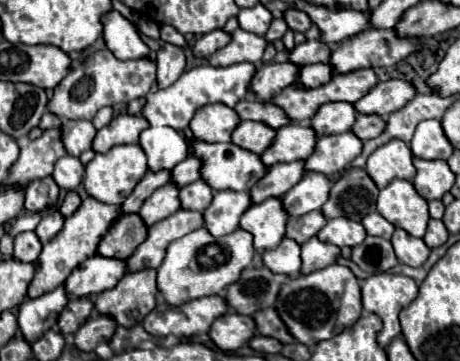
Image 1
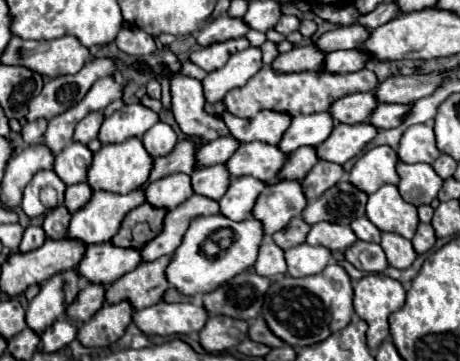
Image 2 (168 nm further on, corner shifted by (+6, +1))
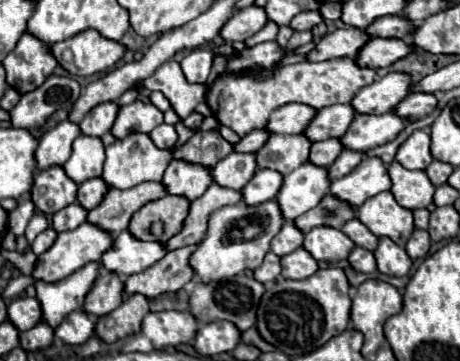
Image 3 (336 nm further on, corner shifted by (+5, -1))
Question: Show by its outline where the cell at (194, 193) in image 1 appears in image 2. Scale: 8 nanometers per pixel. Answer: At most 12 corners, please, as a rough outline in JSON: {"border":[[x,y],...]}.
{"border":[[225,164],[191,174],[193,192],[219,200],[231,176]]}

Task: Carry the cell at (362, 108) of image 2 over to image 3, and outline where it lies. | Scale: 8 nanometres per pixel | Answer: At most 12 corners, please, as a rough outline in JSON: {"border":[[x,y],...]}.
{"border":[[404,72],[364,86],[352,106],[358,114],[394,110],[414,88]]}

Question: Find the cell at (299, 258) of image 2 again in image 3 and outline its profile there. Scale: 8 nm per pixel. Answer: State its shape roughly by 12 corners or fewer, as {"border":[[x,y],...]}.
{"border":[[298,248],[282,256],[282,276],[304,280],[318,262]]}

